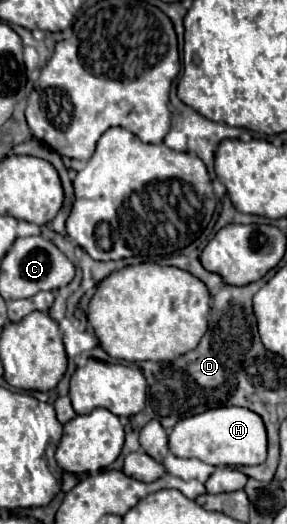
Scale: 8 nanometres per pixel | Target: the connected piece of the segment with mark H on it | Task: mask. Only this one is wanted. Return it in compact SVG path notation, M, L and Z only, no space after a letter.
M246 408L206 410L194 418L184 418L170 434L170 450L180 458L198 458L212 466L254 466L266 460L266 428L262 418Z

